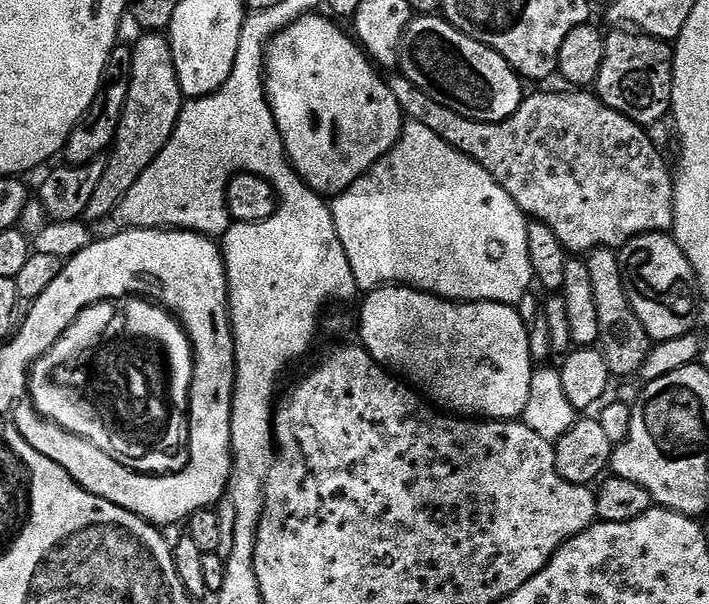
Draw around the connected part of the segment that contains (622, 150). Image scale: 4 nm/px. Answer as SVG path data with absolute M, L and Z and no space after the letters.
M392 75L387 77L386 83L388 89L394 94L398 106L404 111L405 117L414 122L422 122L422 126L426 126L432 133L438 134L438 138L442 138L442 142L454 146L454 150L458 150L474 162L478 162L482 166L482 170L486 170L486 174L494 177L498 186L502 186L502 190L506 190L506 194L510 194L510 198L514 198L514 202L524 211L525 216L531 218L535 223L550 226L550 230L554 230L554 234L558 234L558 242L562 242L562 246L567 248L569 253L587 254L594 251L595 248L619 250L623 248L626 241L633 240L636 236L641 236L647 232L667 233L671 229L674 222L674 190L672 189L673 173L670 171L669 161L668 164L664 161L664 156L656 149L655 142L644 133L647 132L645 125L635 124L633 120L626 118L626 114L618 114L618 110L610 110L610 106L603 104L600 97L591 91L536 92L533 96L531 93L525 95L523 102L518 106L518 110L510 118L506 118L502 122L478 124L475 120L462 118L462 114L454 114L454 110L434 102L434 98L430 98L430 94L414 88L405 76Z

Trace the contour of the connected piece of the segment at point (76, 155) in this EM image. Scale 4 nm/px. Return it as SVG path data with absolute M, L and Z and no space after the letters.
M117 46L112 49L106 62L106 70L102 74L102 82L90 110L78 122L78 126L70 134L62 153L65 165L77 168L101 159L111 149L116 140L118 122L122 118L122 110L126 106L126 94L130 86L130 70L132 69L131 47Z

